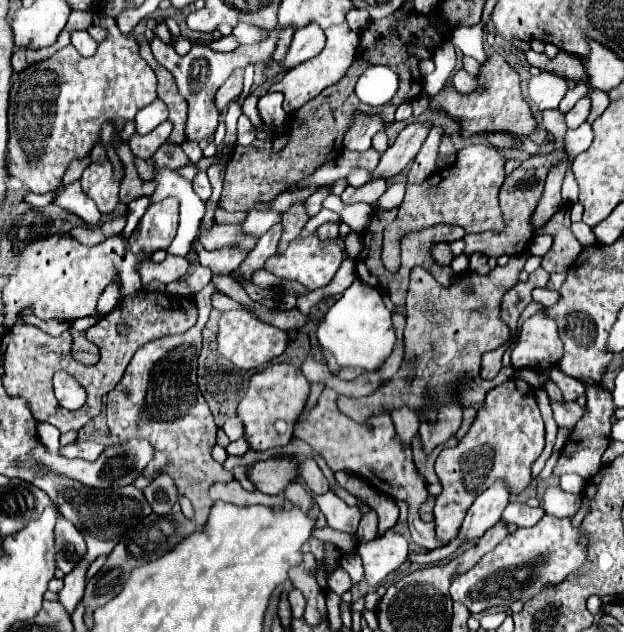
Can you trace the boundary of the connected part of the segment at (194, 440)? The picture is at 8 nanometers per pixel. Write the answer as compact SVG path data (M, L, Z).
M210 281L200 293L196 293L198 321L192 329L180 335L166 335L160 339L142 345L120 385L108 395L106 411L108 411L108 427L114 437L120 441L132 437L148 437L156 449L156 457L142 475L152 475L156 471L168 473L178 487L180 495L186 495L196 513L194 519L200 527L206 525L208 513L212 507L212 499L208 497L210 485L222 481L234 481L234 475L224 471L224 467L212 459L212 447L216 445L218 425L204 401L198 383L196 383L196 367L198 355L202 349L202 329L212 311L212 295L216 293L216 285Z

